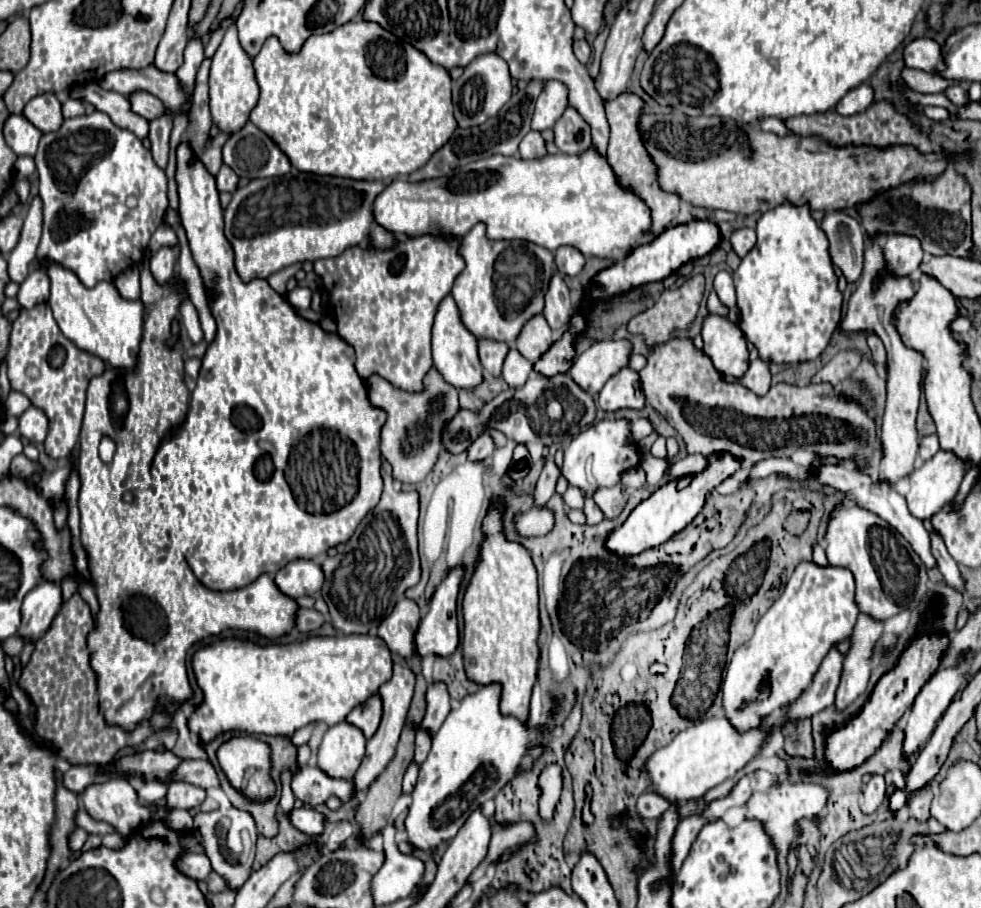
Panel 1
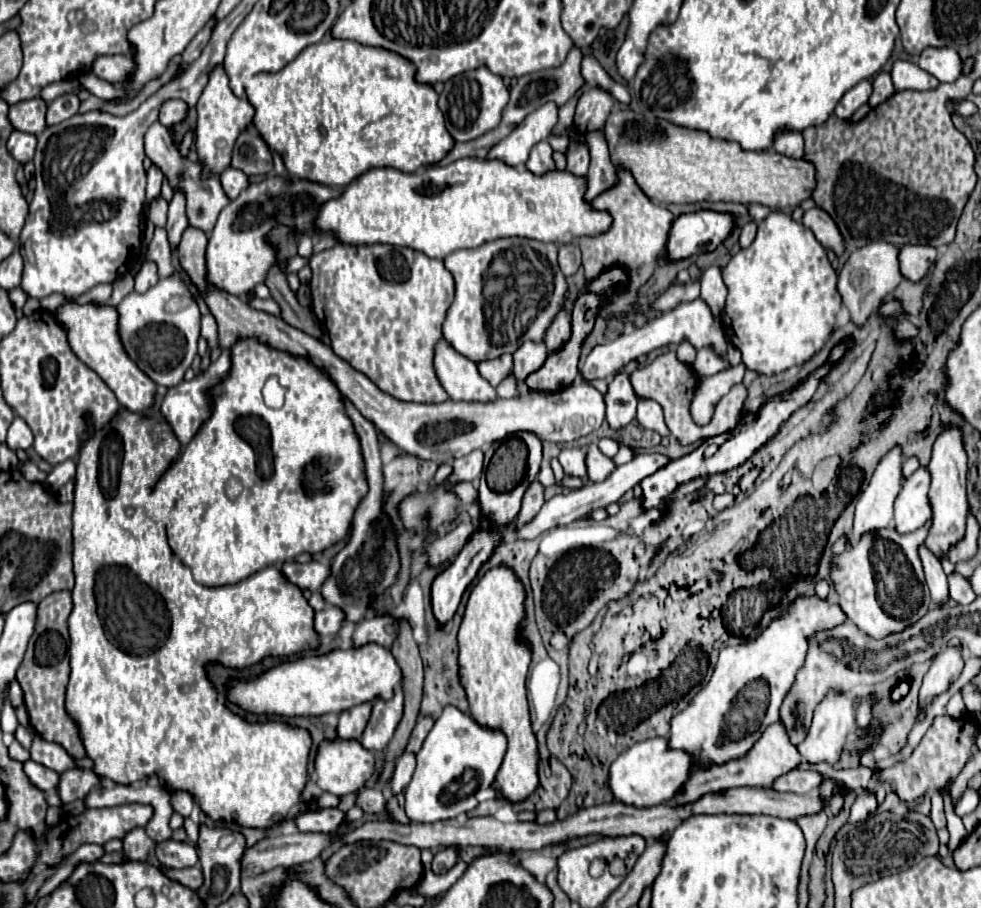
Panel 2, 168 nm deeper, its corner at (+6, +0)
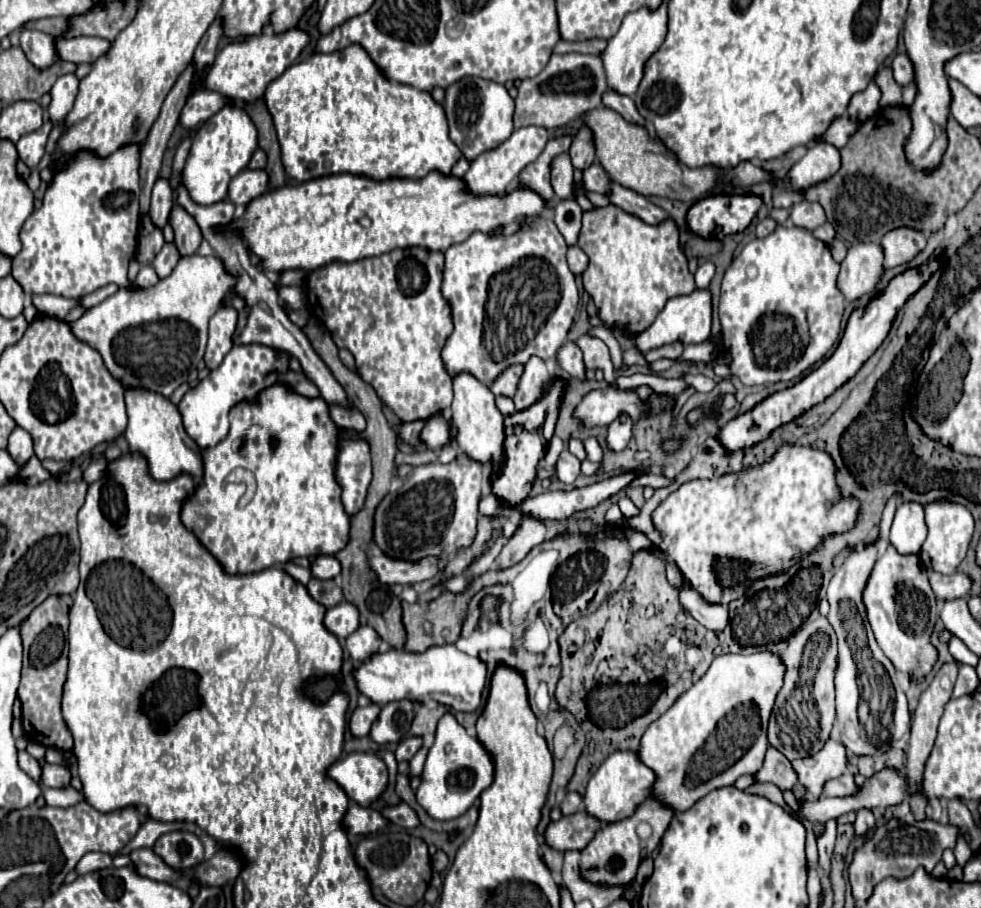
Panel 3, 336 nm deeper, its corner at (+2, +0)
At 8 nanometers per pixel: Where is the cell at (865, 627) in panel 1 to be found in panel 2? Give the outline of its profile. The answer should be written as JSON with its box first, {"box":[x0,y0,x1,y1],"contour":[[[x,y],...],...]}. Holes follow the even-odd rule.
{"box":[797,692,855,764],"contour":[[[829,692],[825,696],[825,700],[815,708],[815,716],[813,716],[813,724],[811,730],[807,734],[807,738],[797,746],[803,762],[807,764],[819,764],[819,762],[831,762],[835,764],[845,748],[847,736],[855,730],[855,710],[853,704],[855,700],[845,696],[845,694],[837,694],[837,692]]]}

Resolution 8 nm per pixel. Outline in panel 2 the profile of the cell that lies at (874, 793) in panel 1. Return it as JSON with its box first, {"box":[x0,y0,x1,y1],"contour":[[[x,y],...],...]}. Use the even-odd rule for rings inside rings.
{"box":[849,792,877,824],"contour":[[[859,792],[853,806],[851,806],[851,816],[849,816],[849,822],[855,824],[855,822],[863,822],[867,820],[873,812],[877,810],[877,800],[873,794],[869,792]]]}

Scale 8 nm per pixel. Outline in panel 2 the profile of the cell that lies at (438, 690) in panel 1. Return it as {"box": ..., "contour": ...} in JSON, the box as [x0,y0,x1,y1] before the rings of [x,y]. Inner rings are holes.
{"box":[405,718,435,754],"contour":[[[419,718],[417,720],[417,724],[415,724],[413,732],[411,732],[411,738],[409,738],[407,746],[405,746],[405,752],[413,752],[413,754],[419,752],[419,748],[423,746],[423,740],[427,738],[429,730],[433,728],[433,722],[435,722],[433,718]]]}

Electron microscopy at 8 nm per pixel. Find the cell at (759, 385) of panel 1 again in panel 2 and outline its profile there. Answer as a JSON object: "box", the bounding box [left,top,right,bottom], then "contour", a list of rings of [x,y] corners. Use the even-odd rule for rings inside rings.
{"box":[689,364,745,426],"contour":[[[739,364],[735,368],[707,376],[699,384],[697,394],[693,396],[693,402],[689,406],[689,414],[691,414],[693,422],[697,422],[699,426],[705,426],[705,422],[709,422],[709,418],[713,418],[713,410],[715,410],[719,398],[725,396],[731,386],[739,384],[743,380],[743,374],[745,374],[745,366]]]}

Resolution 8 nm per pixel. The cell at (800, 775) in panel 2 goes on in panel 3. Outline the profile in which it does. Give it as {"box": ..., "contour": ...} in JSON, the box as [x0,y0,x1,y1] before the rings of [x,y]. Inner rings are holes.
{"box":[823,772,857,796],"contour":[[[849,772],[841,774],[835,780],[827,780],[823,786],[825,796],[847,796],[847,794],[853,794],[855,790],[857,790],[857,784],[853,782],[853,776]]]}

